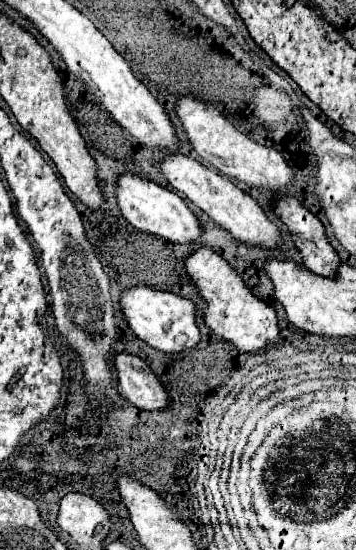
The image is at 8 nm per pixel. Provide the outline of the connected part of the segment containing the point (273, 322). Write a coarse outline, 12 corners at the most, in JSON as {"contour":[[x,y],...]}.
{"contour":[[210,247],[186,257],[206,327],[240,351],[280,337],[276,311]]}

